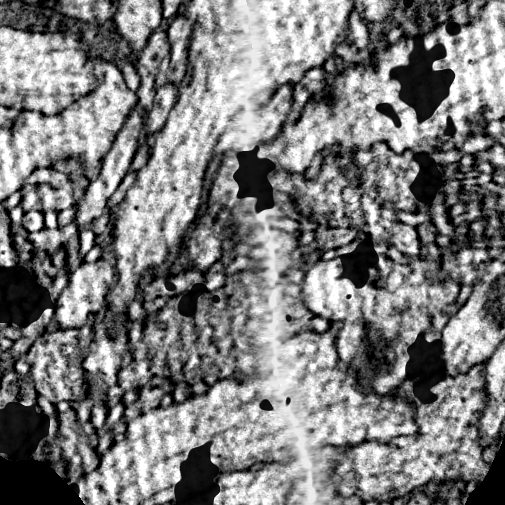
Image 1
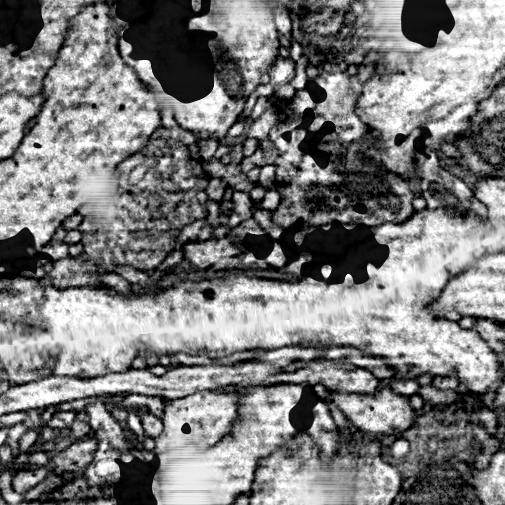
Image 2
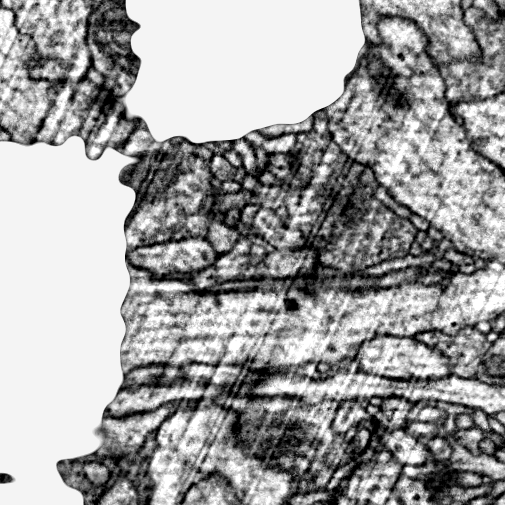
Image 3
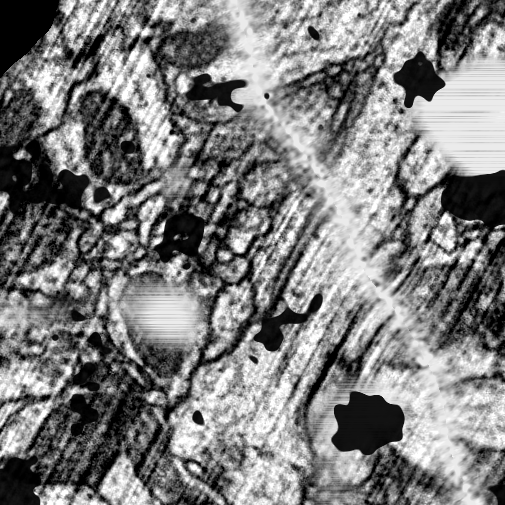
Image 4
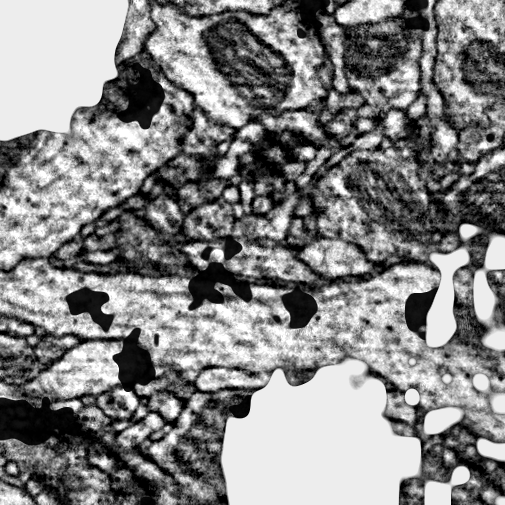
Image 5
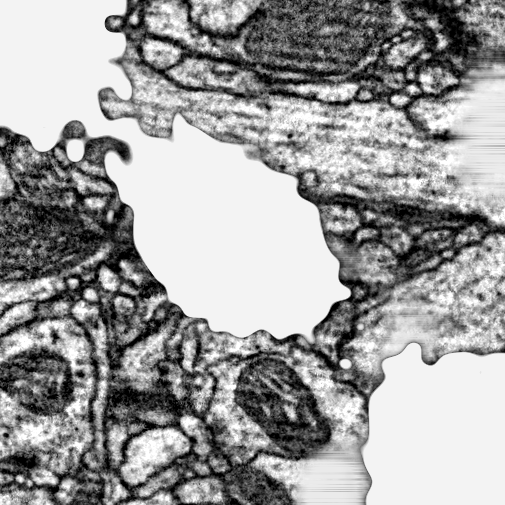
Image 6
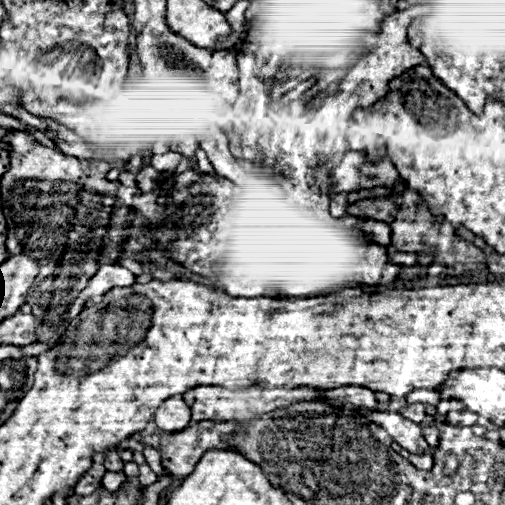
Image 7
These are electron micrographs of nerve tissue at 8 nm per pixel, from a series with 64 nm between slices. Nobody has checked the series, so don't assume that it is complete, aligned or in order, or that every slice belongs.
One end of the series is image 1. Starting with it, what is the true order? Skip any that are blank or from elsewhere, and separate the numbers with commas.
1, 2, 3, 4, 5, 6, 7

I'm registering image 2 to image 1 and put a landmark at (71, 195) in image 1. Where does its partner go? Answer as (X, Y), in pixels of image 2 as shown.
(192, 405)

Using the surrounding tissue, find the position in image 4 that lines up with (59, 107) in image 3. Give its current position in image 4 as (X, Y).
(41, 344)

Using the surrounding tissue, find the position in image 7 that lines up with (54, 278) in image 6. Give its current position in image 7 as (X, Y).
(93, 180)

